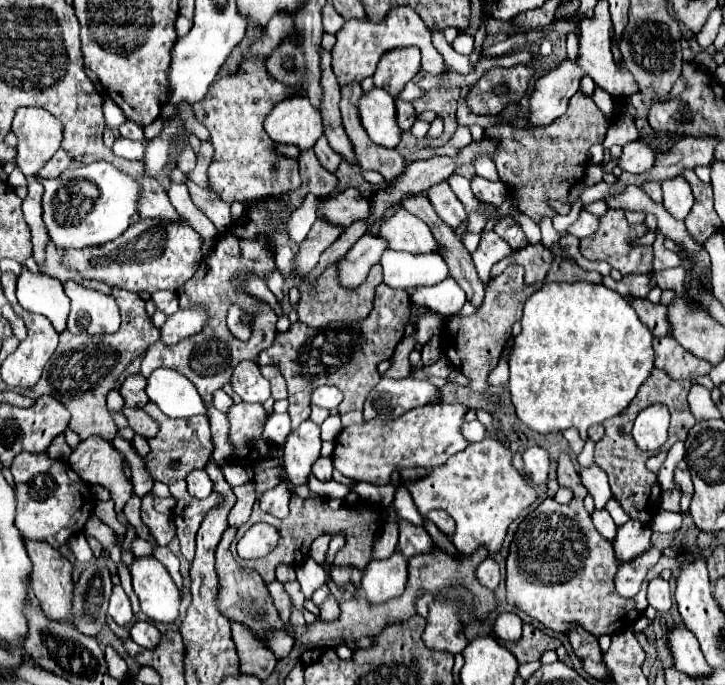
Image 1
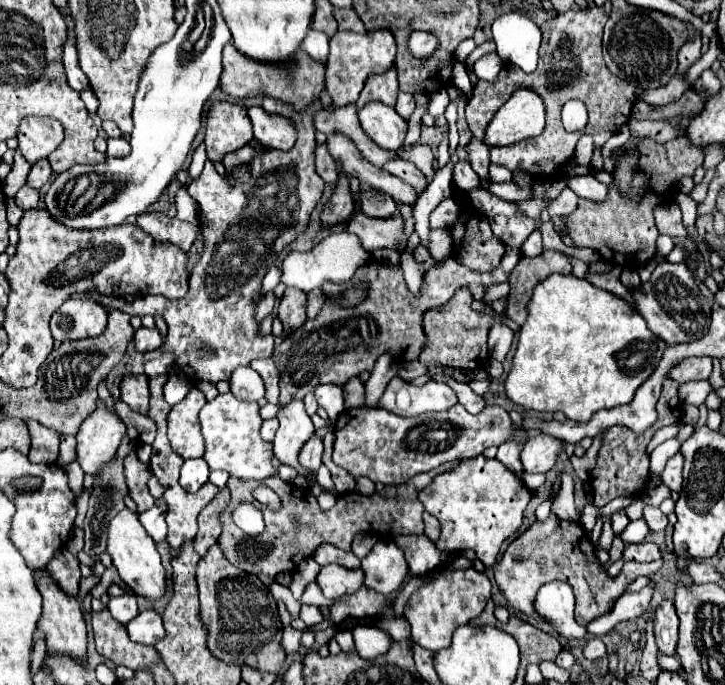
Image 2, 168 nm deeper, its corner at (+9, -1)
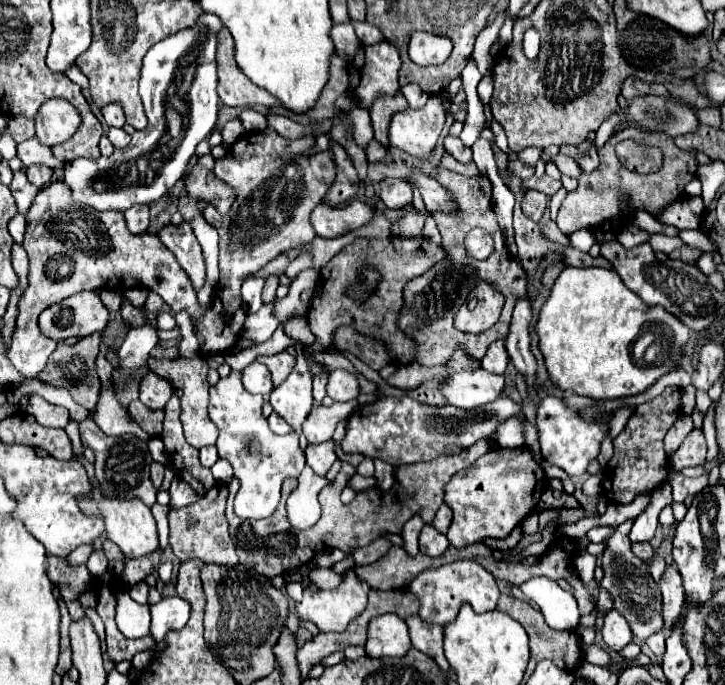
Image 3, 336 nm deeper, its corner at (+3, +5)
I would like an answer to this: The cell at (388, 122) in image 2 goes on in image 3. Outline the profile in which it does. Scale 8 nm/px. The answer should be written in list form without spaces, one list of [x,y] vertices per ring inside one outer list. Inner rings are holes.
[[[434,95],[422,109],[408,109],[390,121],[390,145],[412,157],[428,159],[442,133],[448,109],[442,95]]]

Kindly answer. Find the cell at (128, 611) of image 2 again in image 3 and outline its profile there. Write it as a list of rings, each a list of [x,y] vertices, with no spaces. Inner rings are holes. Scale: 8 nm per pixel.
[[[142,581],[142,583],[136,583],[136,585],[130,587],[130,597],[132,597],[134,601],[138,601],[138,603],[144,605],[144,603],[148,601],[148,589],[150,589],[150,587],[148,587],[148,583],[144,583],[144,581]]]

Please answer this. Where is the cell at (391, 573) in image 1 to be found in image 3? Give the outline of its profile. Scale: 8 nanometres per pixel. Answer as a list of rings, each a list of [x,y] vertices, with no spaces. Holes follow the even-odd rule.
[[[414,515],[406,521],[404,525],[404,531],[402,531],[402,539],[404,539],[404,549],[408,555],[416,555],[418,553],[418,537],[420,537],[420,531],[424,527],[424,519],[420,515]]]

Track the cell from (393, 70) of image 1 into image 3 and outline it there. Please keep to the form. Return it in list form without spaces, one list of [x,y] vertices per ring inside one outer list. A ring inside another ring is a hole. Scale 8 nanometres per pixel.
[[[402,93],[394,95],[394,99],[378,99],[378,103],[374,103],[370,107],[370,117],[372,117],[372,127],[374,127],[374,137],[384,145],[390,147],[388,141],[388,125],[394,113],[406,111],[408,103],[404,99]]]

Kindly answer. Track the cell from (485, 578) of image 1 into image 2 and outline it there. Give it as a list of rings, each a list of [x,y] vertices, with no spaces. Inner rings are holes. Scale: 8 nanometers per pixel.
[[[476,569],[446,571],[438,575],[434,581],[420,587],[404,607],[404,617],[412,627],[414,641],[430,651],[446,649],[454,631],[484,611],[486,601],[490,599],[490,589],[492,583],[486,577],[486,573],[480,573]]]

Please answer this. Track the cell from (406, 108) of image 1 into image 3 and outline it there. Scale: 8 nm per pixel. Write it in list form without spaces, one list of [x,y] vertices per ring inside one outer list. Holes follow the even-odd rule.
[[[408,83],[408,85],[404,85],[404,87],[402,87],[402,93],[404,93],[404,97],[408,99],[408,105],[410,105],[412,109],[420,109],[420,107],[424,107],[426,101],[428,101],[428,97],[430,97],[430,95],[426,95],[416,83]]]

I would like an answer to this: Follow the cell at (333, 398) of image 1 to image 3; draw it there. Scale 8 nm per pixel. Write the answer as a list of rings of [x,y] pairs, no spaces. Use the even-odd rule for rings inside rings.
[[[330,369],[328,375],[328,397],[334,401],[350,401],[360,395],[356,373],[346,369]]]

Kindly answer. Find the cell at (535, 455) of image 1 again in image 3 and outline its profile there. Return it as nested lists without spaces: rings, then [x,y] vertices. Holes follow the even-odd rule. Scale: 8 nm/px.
[[[544,397],[536,415],[538,431],[540,431],[540,449],[542,457],[552,465],[562,467],[568,475],[584,475],[588,463],[598,457],[600,443],[608,435],[608,425],[600,421],[584,421],[580,411],[568,409],[566,403],[558,397]]]

